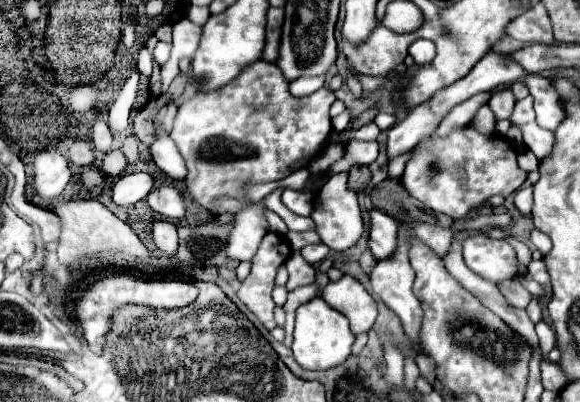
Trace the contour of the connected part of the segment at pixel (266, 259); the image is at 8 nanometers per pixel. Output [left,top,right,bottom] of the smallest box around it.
[238,231,290,330]

